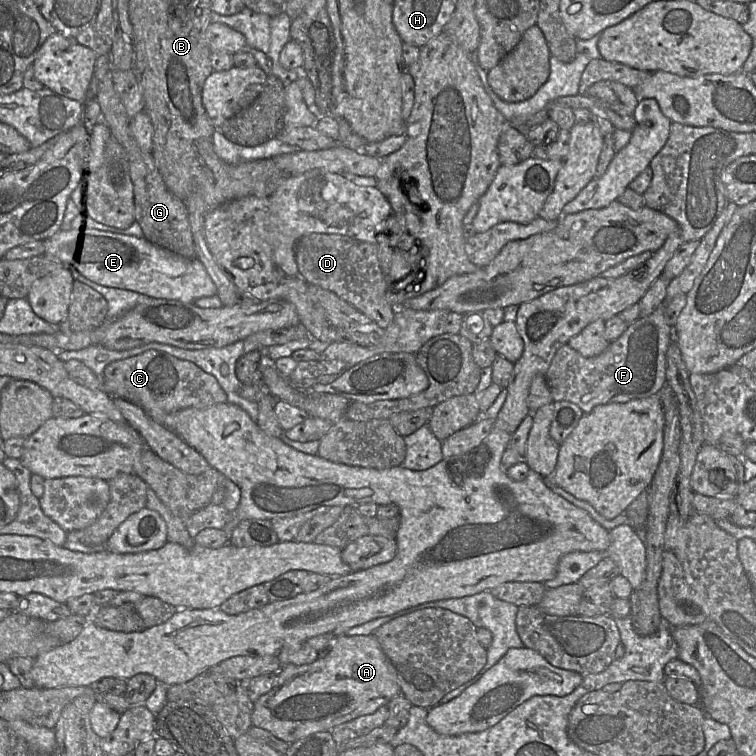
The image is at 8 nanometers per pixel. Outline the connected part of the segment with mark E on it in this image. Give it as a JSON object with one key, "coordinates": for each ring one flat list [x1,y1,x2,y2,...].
{"coordinates":[[60,229,43,243,44,255,58,260,64,267,73,269,103,286,184,303,194,303,199,298,217,295,217,288,199,259,184,258,149,242,144,237,91,229]]}

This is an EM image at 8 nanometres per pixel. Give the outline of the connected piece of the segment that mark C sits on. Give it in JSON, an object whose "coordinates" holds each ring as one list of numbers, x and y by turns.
{"coordinates":[[158,350,111,362,106,366,103,379,105,391,143,408,154,420,163,425,164,417,185,408,204,409,227,402,227,394,217,379,196,364,178,359]]}

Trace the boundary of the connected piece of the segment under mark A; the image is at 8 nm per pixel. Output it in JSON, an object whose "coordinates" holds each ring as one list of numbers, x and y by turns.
{"coordinates":[[373,635,338,636,336,644,313,663,282,665,277,676,277,685,254,702,251,720,288,744,373,714,401,694,396,670]]}

